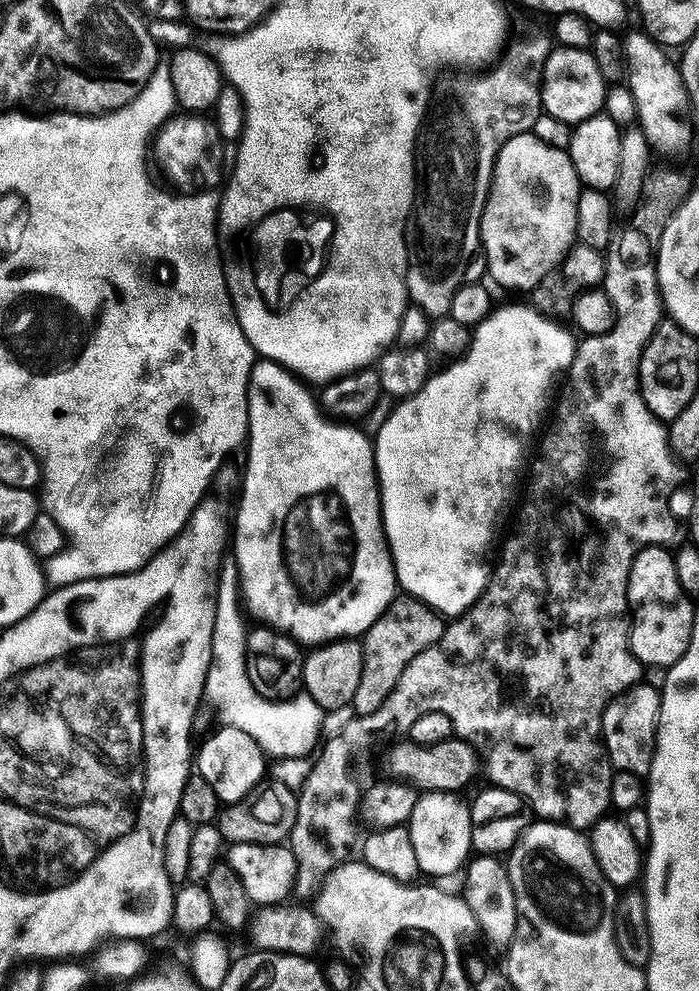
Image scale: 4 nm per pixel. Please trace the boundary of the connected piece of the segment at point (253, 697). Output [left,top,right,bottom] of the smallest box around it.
[202,559,325,759]

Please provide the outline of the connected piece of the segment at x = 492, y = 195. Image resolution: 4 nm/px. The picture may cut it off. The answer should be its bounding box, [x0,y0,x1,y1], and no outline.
[480,132,582,288]

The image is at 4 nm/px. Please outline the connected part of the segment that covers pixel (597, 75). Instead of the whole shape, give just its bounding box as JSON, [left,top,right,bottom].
[540,46,606,126]

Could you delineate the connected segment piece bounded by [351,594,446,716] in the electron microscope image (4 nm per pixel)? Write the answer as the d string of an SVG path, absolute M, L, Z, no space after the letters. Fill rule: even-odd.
M407 594L397 595L388 609L376 619L374 626L370 626L370 630L362 637L362 679L358 681L358 690L351 702L355 715L374 714L374 710L378 710L382 702L386 702L390 690L394 690L398 678L402 678L402 670L406 670L409 662L422 654L422 650L436 644L438 638L442 638L445 627L445 617L435 612L430 605Z

